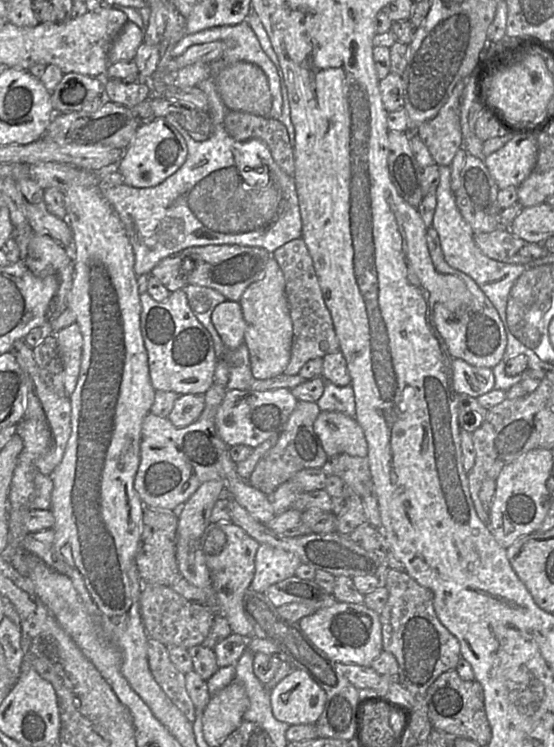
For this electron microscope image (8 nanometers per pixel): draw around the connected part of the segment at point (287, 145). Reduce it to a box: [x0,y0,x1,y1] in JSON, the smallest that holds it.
[224,110,295,175]

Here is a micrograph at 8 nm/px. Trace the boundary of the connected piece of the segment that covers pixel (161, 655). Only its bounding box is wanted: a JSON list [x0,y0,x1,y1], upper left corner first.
[147,638,196,723]

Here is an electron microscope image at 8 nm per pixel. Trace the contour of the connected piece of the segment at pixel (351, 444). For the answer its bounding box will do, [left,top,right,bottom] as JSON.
[314,411,367,458]

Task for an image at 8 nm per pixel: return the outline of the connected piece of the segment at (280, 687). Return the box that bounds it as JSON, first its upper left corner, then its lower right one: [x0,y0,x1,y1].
[270,669,325,725]

